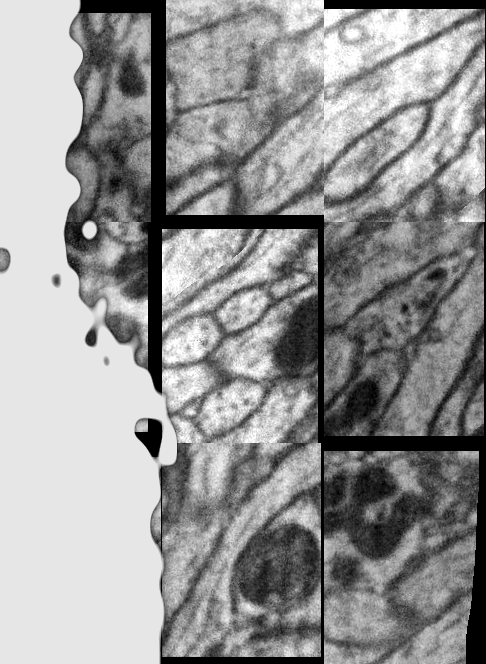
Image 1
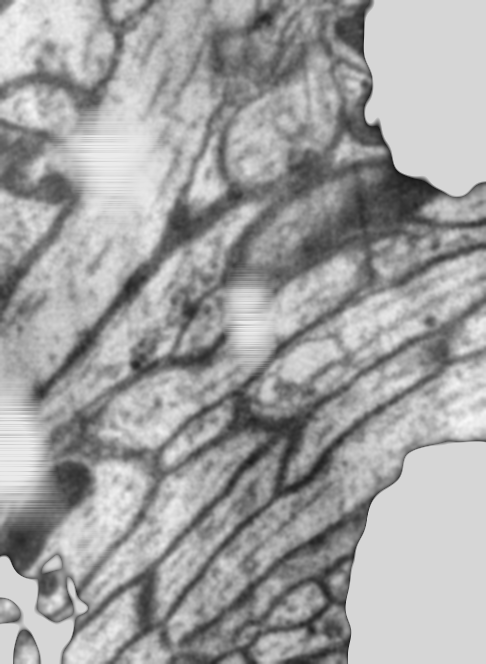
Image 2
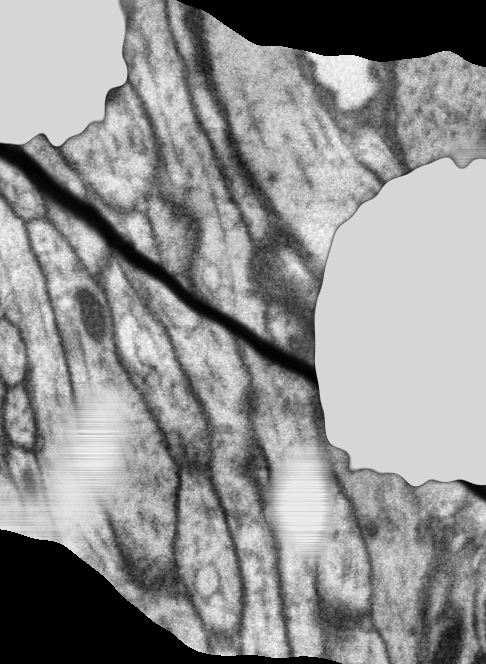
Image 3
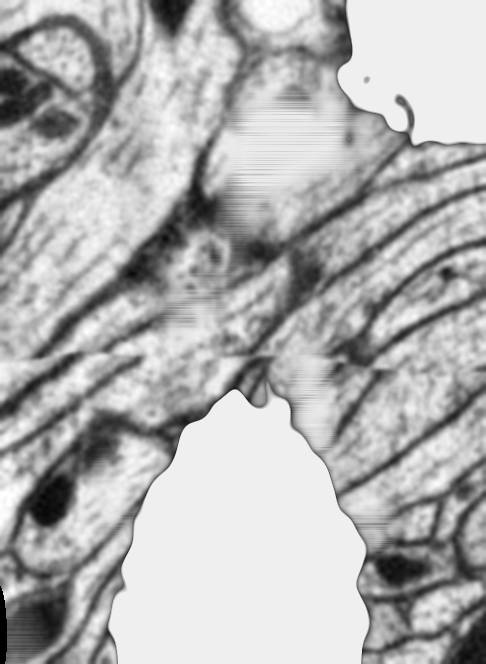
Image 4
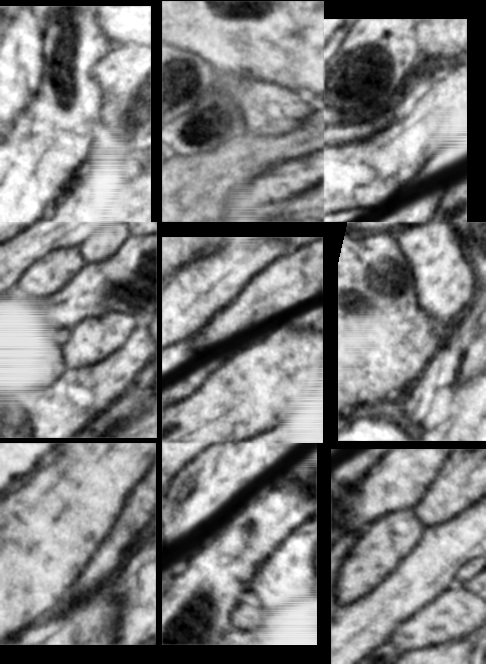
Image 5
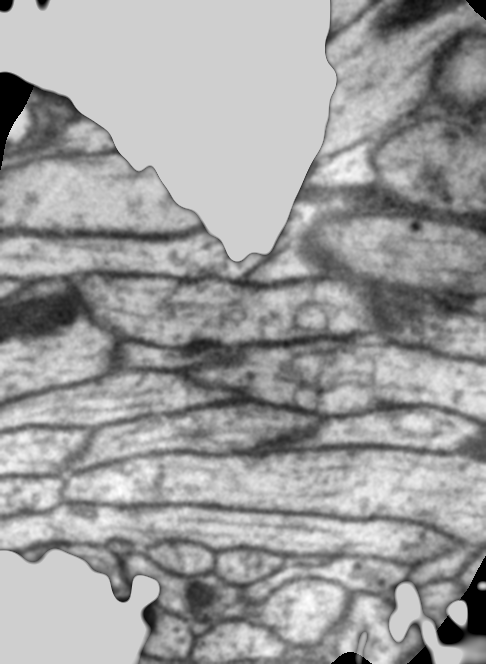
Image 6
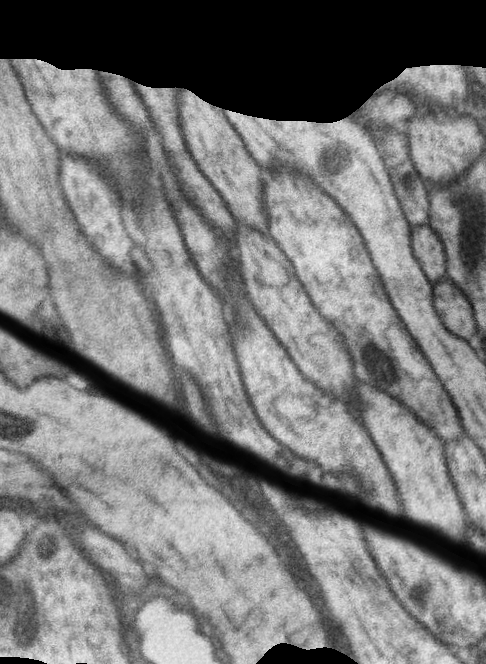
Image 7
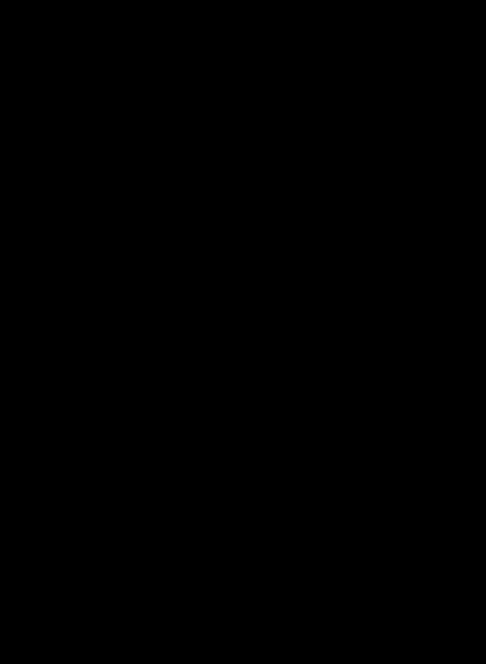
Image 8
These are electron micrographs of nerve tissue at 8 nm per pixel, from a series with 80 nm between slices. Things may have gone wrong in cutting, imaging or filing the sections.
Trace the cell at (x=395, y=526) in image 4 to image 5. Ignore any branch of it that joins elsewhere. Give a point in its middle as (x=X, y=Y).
(x=107, y=241)

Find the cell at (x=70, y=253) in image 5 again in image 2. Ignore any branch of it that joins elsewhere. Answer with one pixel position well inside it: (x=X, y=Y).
(x=307, y=602)

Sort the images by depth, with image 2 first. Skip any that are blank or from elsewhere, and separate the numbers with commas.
2, 6, 4, 3, 7, 5, 1

